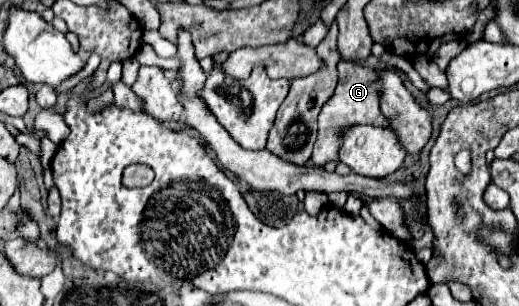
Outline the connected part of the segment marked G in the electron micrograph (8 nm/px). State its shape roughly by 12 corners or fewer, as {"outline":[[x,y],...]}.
{"outline":[[341,60],[337,90],[319,114],[315,166],[339,162],[341,132],[389,128],[379,72]]}

